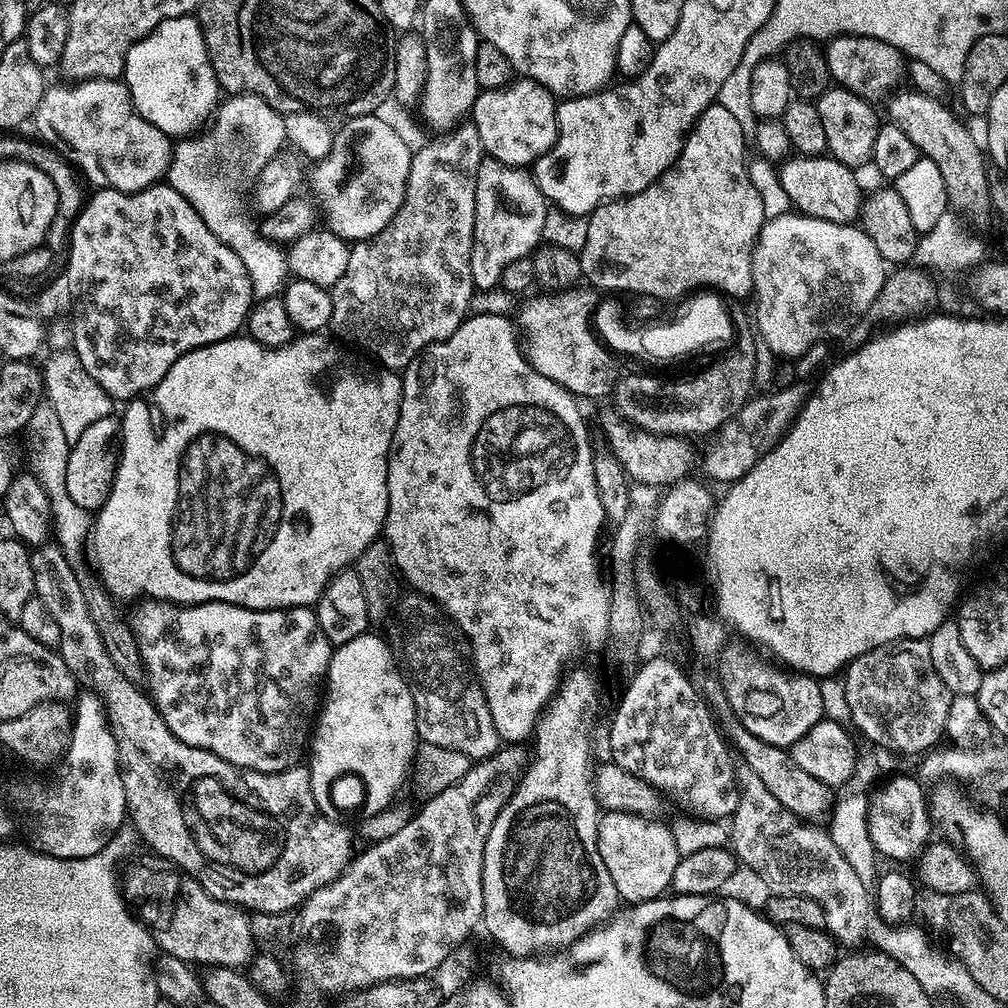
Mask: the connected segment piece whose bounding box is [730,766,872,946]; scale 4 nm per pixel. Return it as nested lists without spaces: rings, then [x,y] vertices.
[[[741,767],[738,783],[738,806],[730,817],[730,848],[737,861],[743,867],[745,864],[773,896],[798,894],[802,898],[814,898],[814,902],[818,902],[826,914],[826,929],[832,939],[841,945],[859,945],[856,943],[868,935],[868,914],[870,916],[872,912],[872,900],[866,882],[854,874],[854,866],[846,862],[842,850],[834,846],[827,830],[819,823],[805,822],[799,816],[790,814],[790,810],[786,810],[786,806],[782,806],[782,802],[778,802],[770,790],[766,790],[766,785],[758,779],[754,770]]]

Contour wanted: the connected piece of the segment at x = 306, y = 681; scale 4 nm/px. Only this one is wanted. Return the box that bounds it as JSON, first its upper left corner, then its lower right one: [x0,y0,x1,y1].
[138,602,334,772]

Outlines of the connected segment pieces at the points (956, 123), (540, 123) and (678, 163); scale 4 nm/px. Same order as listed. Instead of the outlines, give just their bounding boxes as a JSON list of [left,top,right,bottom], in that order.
[[887,90,988,208],[470,78,557,168],[579,106,760,300]]

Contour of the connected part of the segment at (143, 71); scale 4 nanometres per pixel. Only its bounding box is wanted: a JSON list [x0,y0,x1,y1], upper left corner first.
[122,14,222,138]

